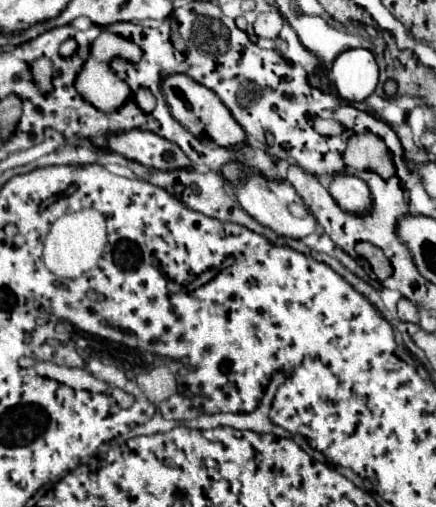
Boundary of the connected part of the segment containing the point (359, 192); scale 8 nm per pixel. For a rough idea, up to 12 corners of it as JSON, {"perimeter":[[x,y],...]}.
{"perimeter":[[332,175],[328,191],[348,213],[370,207],[368,185],[356,175]]}

